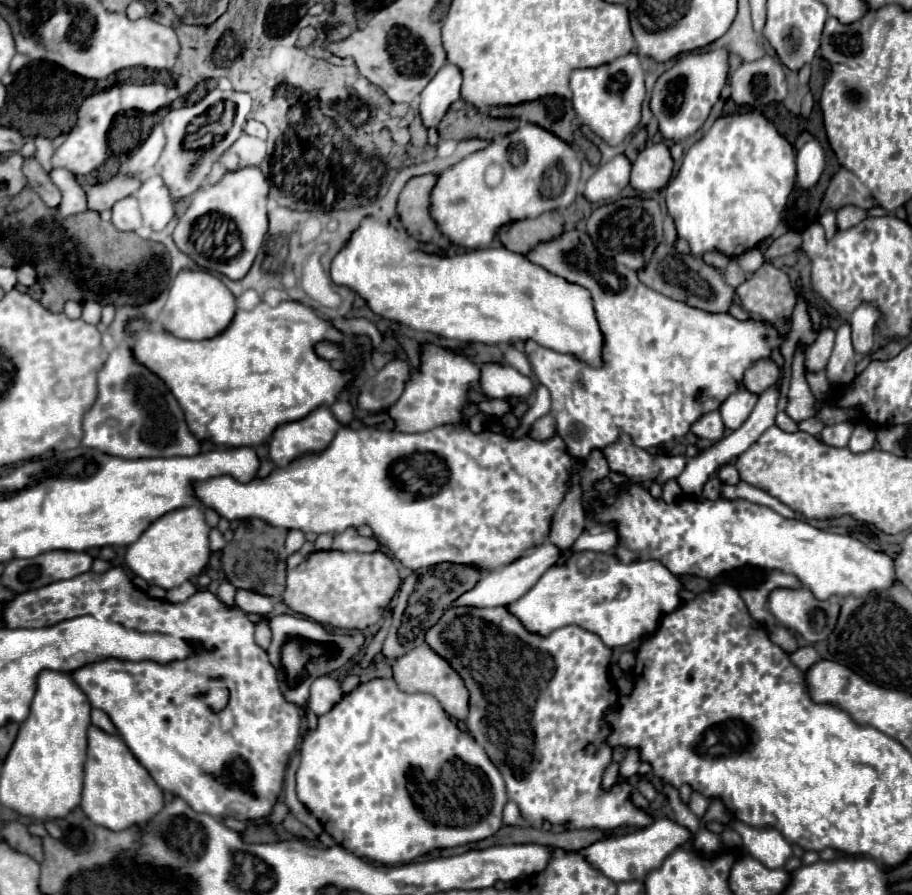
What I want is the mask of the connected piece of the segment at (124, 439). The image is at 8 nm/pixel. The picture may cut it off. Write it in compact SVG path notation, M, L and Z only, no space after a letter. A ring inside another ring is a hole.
M120 345L118 349L114 349L108 361L104 363L104 367L98 371L98 397L92 409L84 415L82 429L84 429L84 437L82 437L84 447L92 447L92 449L98 449L114 457L124 457L124 459L162 457L166 459L166 457L192 457L200 453L200 441L190 433L184 413L178 401L174 399L174 395L170 393L170 389L166 389L166 385L158 377L154 377L154 373L150 373L146 367L134 361L128 345Z

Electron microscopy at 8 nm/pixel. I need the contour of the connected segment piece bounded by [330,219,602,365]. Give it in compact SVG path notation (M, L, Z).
M364 219L332 259L330 277L336 285L344 285L358 293L368 303L372 313L416 331L428 331L462 343L486 345L532 339L558 353L572 353L588 365L600 365L602 335L598 333L590 293L546 273L538 265L530 265L530 261L526 261L520 253L512 253L506 247L474 249L454 257L440 257L420 249L410 249L408 241L392 225L376 219Z

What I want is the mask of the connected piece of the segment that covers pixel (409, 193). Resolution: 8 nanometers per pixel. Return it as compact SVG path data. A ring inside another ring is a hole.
M420 175L412 177L400 193L398 199L398 215L408 235L420 243L428 243L438 225L430 211L430 197L438 183L440 175Z

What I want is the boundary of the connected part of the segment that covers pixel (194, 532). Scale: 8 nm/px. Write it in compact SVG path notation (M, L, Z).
M200 505L170 511L156 519L142 533L142 537L126 549L126 565L132 569L134 575L142 577L148 585L158 585L162 589L178 587L206 567L210 557L208 533L210 527L204 519L204 509Z

